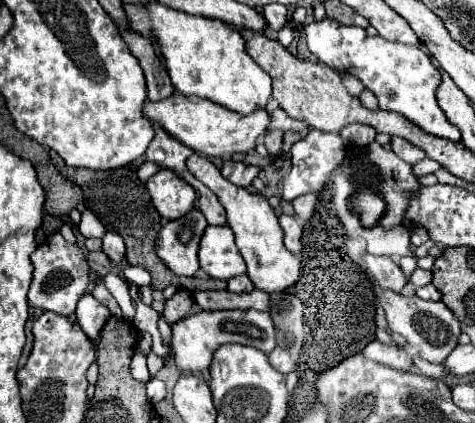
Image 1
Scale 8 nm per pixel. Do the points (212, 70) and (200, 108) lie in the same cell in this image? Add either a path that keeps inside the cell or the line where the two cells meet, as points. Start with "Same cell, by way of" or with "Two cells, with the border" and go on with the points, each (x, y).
Two cells, with the border (176, 91), (187, 96), (195, 95), (196, 97), (209, 99), (226, 109), (231, 109), (236, 113), (244, 115), (249, 115), (258, 109)

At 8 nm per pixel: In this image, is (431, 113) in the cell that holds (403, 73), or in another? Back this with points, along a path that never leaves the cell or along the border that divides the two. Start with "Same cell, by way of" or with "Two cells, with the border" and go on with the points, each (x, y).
Same cell, by way of (415, 92)

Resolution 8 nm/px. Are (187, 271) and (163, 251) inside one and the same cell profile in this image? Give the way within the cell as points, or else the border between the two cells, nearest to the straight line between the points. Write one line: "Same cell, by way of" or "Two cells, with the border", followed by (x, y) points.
Same cell, by way of (175, 260)

